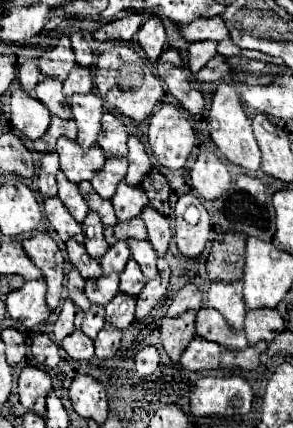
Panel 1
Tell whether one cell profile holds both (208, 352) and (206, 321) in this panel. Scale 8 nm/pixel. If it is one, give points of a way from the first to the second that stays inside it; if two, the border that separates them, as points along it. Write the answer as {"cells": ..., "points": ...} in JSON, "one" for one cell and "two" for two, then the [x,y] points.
{"cells":"two","points":[[196,336],[199,336],[201,339],[206,339],[208,342],[218,343],[220,346],[222,346],[222,348]]}

